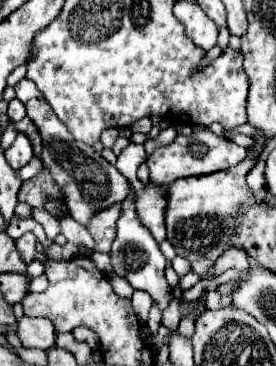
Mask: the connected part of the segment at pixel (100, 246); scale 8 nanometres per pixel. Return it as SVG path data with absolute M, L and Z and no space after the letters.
M114 203L114 205L110 205L110 209L102 209L96 213L96 217L90 217L90 225L86 229L94 237L96 251L100 251L100 253L110 251L114 233L116 233L118 215L120 215L120 203Z

